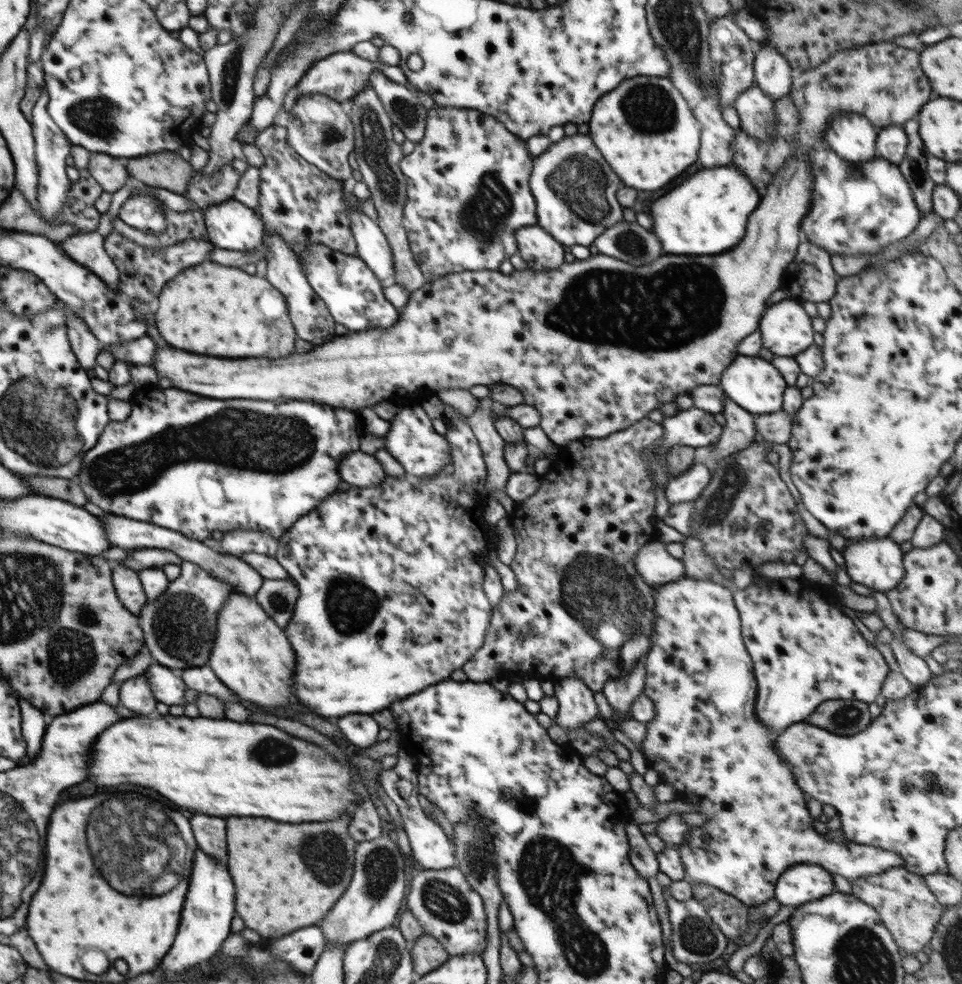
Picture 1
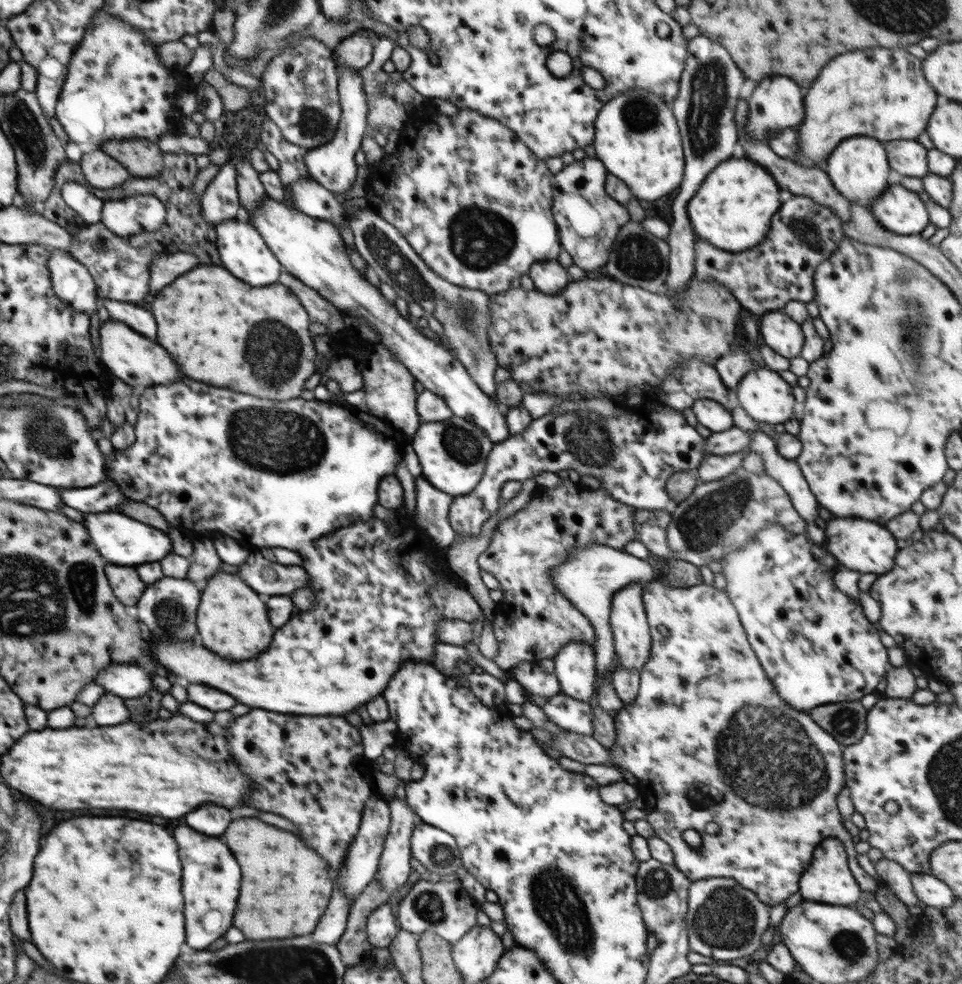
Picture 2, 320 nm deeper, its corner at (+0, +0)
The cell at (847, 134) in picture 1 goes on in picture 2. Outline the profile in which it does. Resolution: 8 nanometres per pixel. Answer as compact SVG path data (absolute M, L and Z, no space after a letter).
M858 136L842 140L827 158L828 168L826 174L830 177L834 188L850 202L868 206L887 189L890 165L885 154L884 143L870 138Z

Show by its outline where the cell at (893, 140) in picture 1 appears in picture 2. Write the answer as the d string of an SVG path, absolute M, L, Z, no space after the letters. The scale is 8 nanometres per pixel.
M891 140L884 142L884 148L890 168L904 178L923 179L930 173L927 165L927 148L917 140Z

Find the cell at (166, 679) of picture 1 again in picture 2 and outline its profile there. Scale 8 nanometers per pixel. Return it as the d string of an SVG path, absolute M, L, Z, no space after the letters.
M109 664L96 675L95 683L122 699L138 698L153 689L149 673L132 664Z

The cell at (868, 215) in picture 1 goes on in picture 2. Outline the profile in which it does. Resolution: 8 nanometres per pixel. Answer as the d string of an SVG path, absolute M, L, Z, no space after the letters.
M904 184L889 185L870 210L882 228L898 235L920 235L929 224L925 202Z

